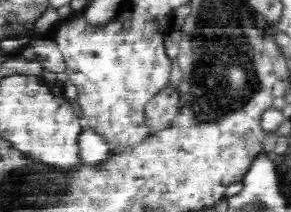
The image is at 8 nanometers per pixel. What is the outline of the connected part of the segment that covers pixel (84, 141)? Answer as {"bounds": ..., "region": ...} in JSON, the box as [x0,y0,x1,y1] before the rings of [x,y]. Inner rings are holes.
{"bounds":[78,127,114,172],"region":[[[85,127],[78,140],[83,166],[98,172],[114,156],[113,148],[92,129]]]}

